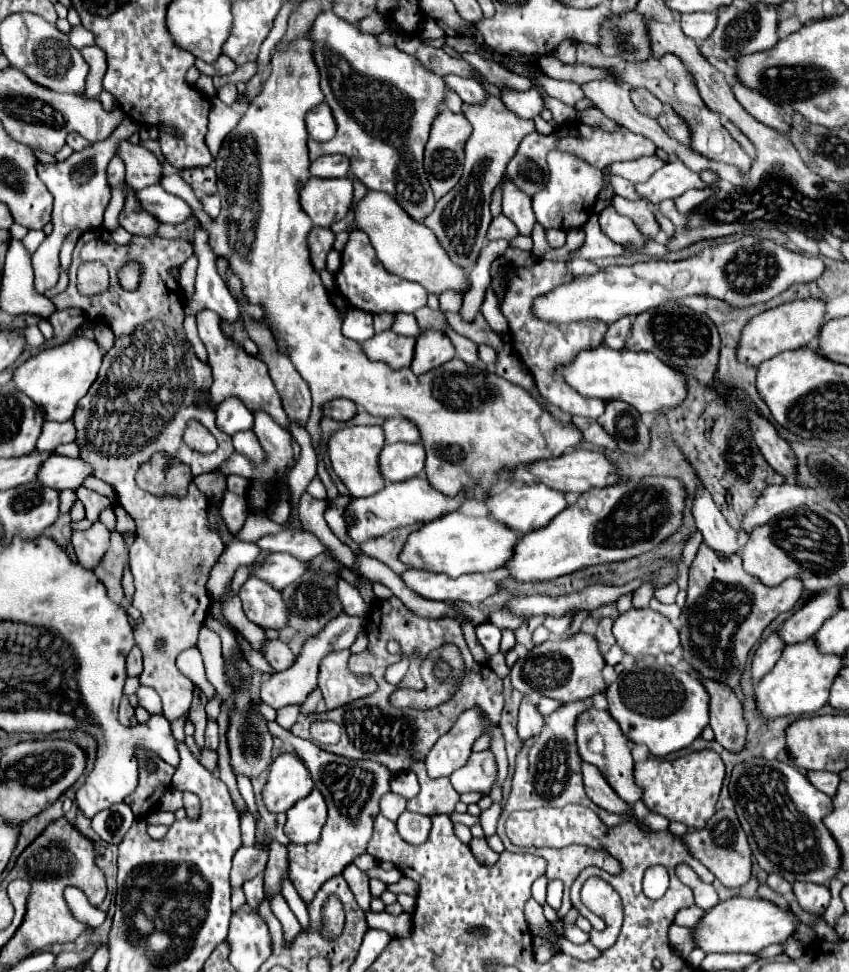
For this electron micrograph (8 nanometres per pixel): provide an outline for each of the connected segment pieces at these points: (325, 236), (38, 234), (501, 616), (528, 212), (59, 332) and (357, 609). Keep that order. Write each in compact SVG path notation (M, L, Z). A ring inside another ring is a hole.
M312 227L308 233L308 249L310 249L310 263L316 271L326 267L326 255L334 245L334 233L326 227Z
M28 231L26 237L22 239L22 245L24 245L24 249L26 249L28 253L34 253L44 239L46 239L44 231Z
M492 613L488 617L488 621L492 625L496 625L498 629L510 629L510 631L514 631L516 627L520 627L524 623L524 621L520 621L520 617L508 617L508 613Z
M506 179L500 185L500 189L502 189L502 213L518 227L522 235L530 235L536 223L532 211L532 197Z
M62 309L52 315L52 327L56 329L56 341L46 341L44 347L48 345L58 345L64 343L72 337L72 333L84 323L84 313L80 309Z
M340 581L338 597L340 597L340 603L344 607L344 613L356 615L356 617L366 617L370 613L370 607L364 603L364 599L360 597L360 593L354 585L350 585L346 581Z

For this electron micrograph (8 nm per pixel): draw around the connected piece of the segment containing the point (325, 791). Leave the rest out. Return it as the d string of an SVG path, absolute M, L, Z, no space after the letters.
M268 723L268 729L272 729L274 737L284 741L284 749L300 753L304 763L308 763L314 785L324 795L328 805L328 821L322 829L320 845L296 845L296 843L286 845L290 881L296 887L300 899L308 905L328 879L340 875L346 865L354 863L356 857L366 853L366 845L372 837L374 817L380 811L378 801L384 793L390 791L392 775L388 773L388 769L384 769L384 765L376 765L372 761L352 761L340 755L332 755L314 745L312 741L294 737L278 723Z

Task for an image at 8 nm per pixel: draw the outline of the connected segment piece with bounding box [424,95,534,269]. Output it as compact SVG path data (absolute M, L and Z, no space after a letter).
M486 95L480 105L462 105L462 113L472 125L472 135L466 141L464 175L460 177L456 187L436 203L436 209L424 219L424 225L428 225L436 233L438 241L444 245L452 261L468 269L476 263L482 245L486 243L486 231L492 221L492 193L504 177L506 165L514 157L520 141L534 131L534 121L518 117L516 113L506 109L506 105L494 95Z

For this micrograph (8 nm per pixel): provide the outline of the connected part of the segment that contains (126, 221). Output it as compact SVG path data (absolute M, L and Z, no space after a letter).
M128 195L126 205L118 217L118 223L132 235L150 235L150 237L156 235L156 227L158 227L158 221L154 217L148 217L148 213L144 213L140 205L136 205L134 195Z

